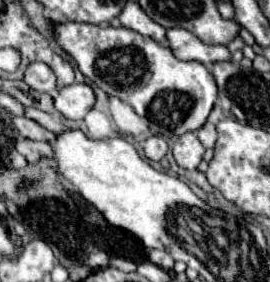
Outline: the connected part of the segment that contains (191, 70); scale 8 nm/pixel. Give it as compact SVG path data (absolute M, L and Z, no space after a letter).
M68 21L68 23L56 23L56 25L54 25L54 33L56 33L58 43L62 45L62 49L68 51L68 53L74 57L74 61L78 63L78 69L80 69L88 79L92 79L92 81L94 81L102 91L106 91L108 95L114 95L114 97L126 101L140 117L146 117L146 119L150 121L150 131L152 131L152 135L164 135L166 139L170 139L170 137L174 137L174 135L182 135L182 133L186 133L186 131L198 131L198 129L204 125L204 121L208 119L208 115L210 115L210 111L212 111L212 107L214 107L214 103L216 103L216 81L212 79L212 75L206 71L206 67L204 67L202 63L198 63L198 61L180 61L180 59L176 59L176 57L172 55L172 51L170 51L168 47L164 47L164 45L160 45L160 43L156 43L156 41L152 41L152 39L136 33L136 31L132 31L132 29L112 27L112 25L90 25L90 23L74 23L74 21Z

